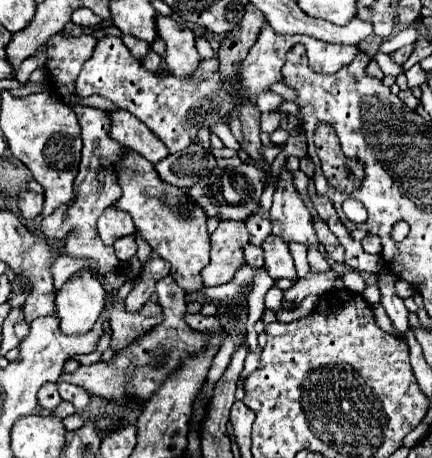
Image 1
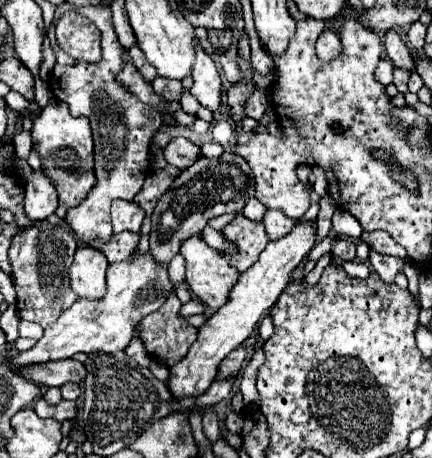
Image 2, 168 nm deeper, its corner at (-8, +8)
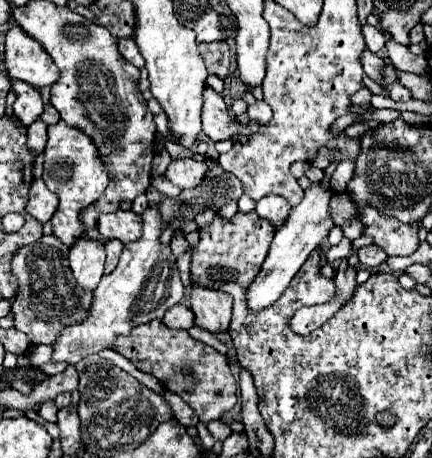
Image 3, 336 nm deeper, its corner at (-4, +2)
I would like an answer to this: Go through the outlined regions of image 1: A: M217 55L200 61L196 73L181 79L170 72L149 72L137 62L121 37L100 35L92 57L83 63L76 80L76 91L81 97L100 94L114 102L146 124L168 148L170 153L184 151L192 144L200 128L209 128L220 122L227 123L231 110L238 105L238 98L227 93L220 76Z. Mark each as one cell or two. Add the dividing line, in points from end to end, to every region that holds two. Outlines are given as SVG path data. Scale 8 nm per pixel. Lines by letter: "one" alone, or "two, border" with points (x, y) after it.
A: one

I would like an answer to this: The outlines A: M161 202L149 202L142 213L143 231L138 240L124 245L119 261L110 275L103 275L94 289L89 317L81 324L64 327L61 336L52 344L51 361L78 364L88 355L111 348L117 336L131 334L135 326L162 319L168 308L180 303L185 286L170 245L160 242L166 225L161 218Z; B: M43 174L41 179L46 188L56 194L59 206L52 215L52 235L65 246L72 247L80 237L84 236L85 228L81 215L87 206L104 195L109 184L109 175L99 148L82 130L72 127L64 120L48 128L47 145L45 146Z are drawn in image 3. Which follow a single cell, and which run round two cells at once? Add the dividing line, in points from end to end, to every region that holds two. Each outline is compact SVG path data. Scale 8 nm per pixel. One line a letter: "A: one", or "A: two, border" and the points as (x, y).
A: one
B: one

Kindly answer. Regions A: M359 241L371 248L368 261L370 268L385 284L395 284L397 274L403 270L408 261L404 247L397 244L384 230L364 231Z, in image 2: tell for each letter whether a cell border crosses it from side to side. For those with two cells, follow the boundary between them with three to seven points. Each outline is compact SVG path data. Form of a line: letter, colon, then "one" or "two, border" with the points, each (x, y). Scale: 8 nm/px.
A: two, border (371, 249), (373, 248), (381, 253), (399, 256), (407, 260)

